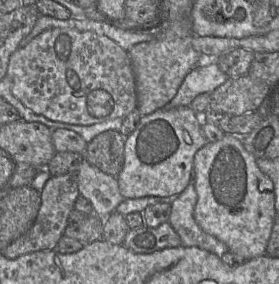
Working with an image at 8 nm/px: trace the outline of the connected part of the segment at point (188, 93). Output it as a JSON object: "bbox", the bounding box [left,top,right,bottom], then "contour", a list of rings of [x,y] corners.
{"bbox":[161,59,228,109],"contour":[[[214,59],[203,62],[185,77],[174,98],[161,109],[189,106],[196,96],[212,93],[228,78],[228,75],[219,68]]]}

